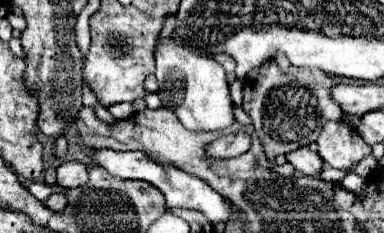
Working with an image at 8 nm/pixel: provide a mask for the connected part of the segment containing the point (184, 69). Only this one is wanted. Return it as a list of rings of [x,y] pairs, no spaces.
[[[172,37],[160,39],[156,47],[156,79],[160,83],[158,95],[162,97],[164,107],[172,109],[186,129],[218,131],[234,121],[226,75],[214,57],[196,53]]]

